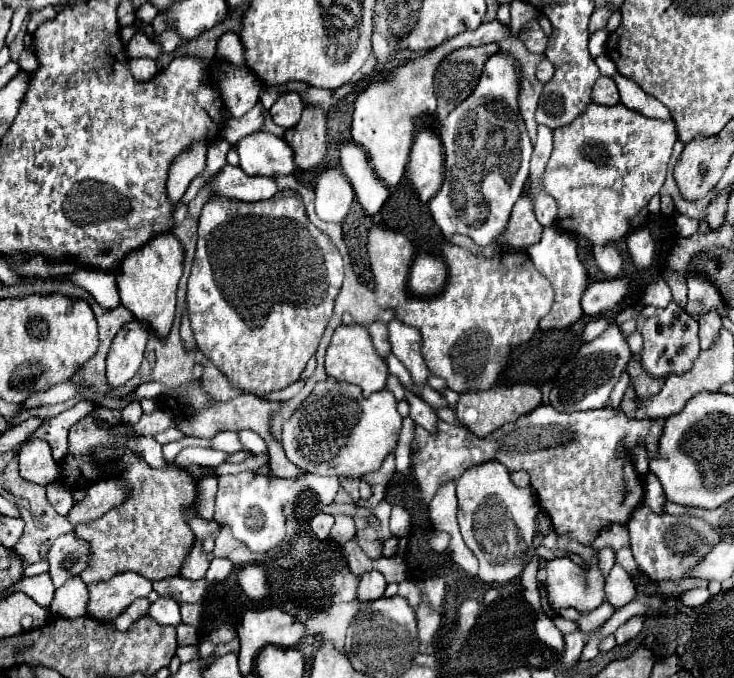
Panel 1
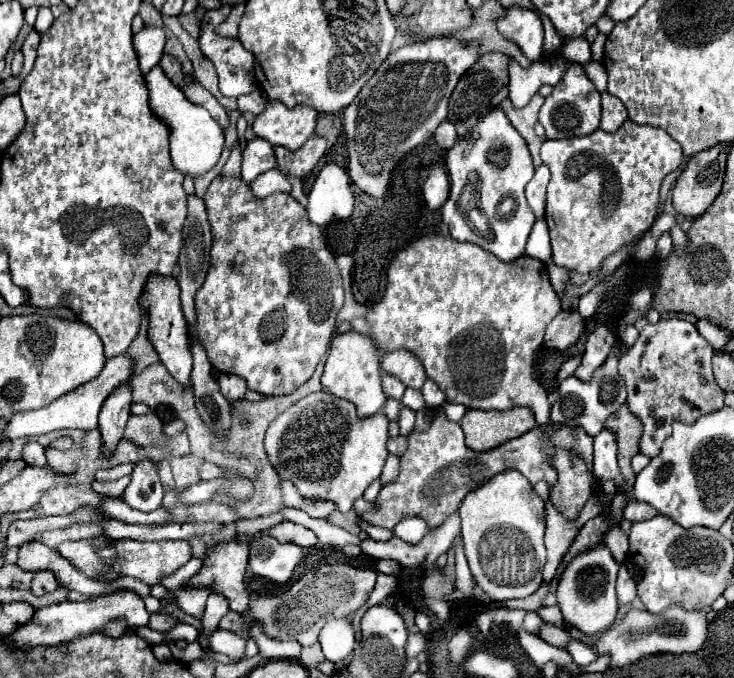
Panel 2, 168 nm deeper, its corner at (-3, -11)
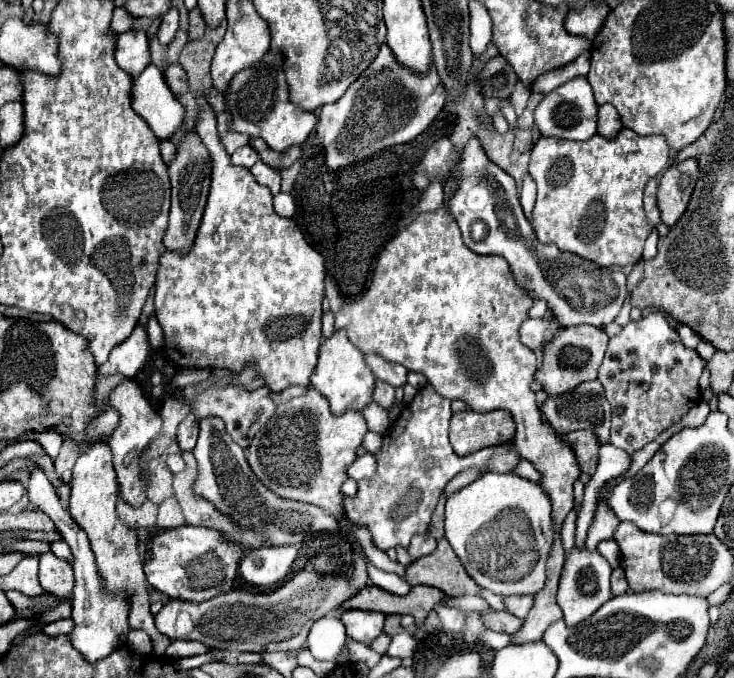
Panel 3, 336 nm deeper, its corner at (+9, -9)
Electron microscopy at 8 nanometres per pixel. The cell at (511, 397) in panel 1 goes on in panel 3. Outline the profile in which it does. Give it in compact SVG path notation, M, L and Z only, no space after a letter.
M466 409L452 415L448 429L450 445L458 455L470 455L484 447L508 443L514 433L514 417L508 411L476 413Z

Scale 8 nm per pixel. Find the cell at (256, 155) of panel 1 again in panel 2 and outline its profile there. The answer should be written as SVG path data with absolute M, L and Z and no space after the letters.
M252 139L246 143L246 151L242 155L242 179L250 183L260 173L276 169L276 155L274 145L266 139Z

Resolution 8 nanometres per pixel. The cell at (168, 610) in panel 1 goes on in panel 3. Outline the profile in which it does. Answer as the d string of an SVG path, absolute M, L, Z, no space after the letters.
M172 641L166 649L166 657L168 659L180 659L180 657L194 657L194 655L202 655L208 649L200 643L190 643L190 641Z

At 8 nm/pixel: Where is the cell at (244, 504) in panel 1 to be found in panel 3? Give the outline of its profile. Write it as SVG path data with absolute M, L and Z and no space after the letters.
M260 547L256 551L250 551L240 561L238 571L242 579L252 585L272 587L280 585L288 577L296 559L296 547Z

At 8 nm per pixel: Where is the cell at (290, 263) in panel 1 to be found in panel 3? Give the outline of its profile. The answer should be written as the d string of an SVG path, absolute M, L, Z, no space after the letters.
M198 97L196 105L196 131L212 153L212 189L190 251L166 251L160 257L154 305L164 333L162 349L178 369L242 371L246 363L252 363L260 369L266 385L276 393L290 385L308 387L322 339L324 257L308 245L292 219L284 219L274 211L272 195L256 183L250 169L230 165L230 155L224 151L218 137L214 109L204 97Z

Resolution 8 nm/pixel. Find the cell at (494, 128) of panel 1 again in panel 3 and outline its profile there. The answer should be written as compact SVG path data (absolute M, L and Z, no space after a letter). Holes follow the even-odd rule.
M478 139L468 141L452 179L446 183L446 201L450 213L458 221L464 243L478 255L504 257L514 273L516 283L532 299L544 299L562 327L582 323L604 327L620 313L628 297L624 273L616 273L578 255L564 253L556 245L538 243L532 225L520 207L514 179L498 165L488 161ZM456 181L460 187L450 195L450 187Z

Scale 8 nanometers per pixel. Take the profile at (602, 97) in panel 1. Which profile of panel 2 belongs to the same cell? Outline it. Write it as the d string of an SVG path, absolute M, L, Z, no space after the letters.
M602 93L602 121L600 121L600 129L612 133L612 131L616 131L626 119L628 119L626 107L620 103L620 99L618 99L616 95Z

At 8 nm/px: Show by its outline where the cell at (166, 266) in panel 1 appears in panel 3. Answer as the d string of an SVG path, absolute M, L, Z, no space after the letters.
M192 413L178 425L178 433L176 433L176 441L180 451L194 451L198 439L198 421L192 417Z

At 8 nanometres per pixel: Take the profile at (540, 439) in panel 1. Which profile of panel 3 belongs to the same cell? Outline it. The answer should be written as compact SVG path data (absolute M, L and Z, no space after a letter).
M428 383L418 391L412 403L408 403L394 425L384 433L382 449L376 457L376 473L370 479L358 481L358 493L344 497L344 511L348 519L370 531L372 543L388 551L392 547L408 549L410 539L418 533L428 533L432 511L442 495L446 483L468 467L486 465L488 471L512 471L518 461L518 453L506 445L486 447L466 457L458 457L448 441L448 421L452 417L450 399L440 397Z

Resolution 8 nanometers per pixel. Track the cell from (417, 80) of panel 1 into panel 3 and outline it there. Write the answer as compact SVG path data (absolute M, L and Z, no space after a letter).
M382 45L376 59L354 85L348 87L344 97L336 103L322 105L316 133L326 151L326 165L330 169L340 169L372 157L382 149L416 139L436 119L442 105L444 87L440 85L440 77L436 77L436 69L432 67L428 77L412 77L412 73L404 73L404 69L392 61L388 45Z

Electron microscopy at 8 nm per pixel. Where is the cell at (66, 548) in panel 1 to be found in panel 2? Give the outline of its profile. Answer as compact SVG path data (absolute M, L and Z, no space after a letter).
M38 571L32 579L32 593L36 595L44 595L44 593L52 593L56 589L60 589L60 583L56 579L54 571Z

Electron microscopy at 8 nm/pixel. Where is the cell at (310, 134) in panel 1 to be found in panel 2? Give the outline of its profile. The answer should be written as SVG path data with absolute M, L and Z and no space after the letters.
M312 135L298 151L288 151L286 147L276 147L278 169L286 177L306 177L326 153L326 139Z

